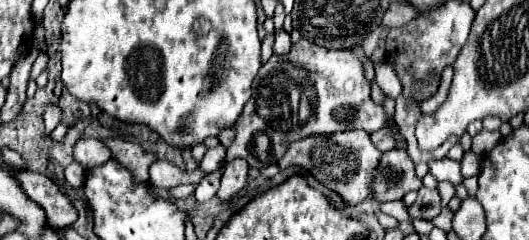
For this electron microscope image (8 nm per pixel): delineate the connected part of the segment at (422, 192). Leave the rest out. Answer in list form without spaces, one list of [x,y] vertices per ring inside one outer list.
[[[421,186],[417,190],[417,202],[409,208],[411,218],[423,218],[423,220],[431,220],[441,212],[441,198],[437,194],[437,190],[429,190],[425,186]]]

